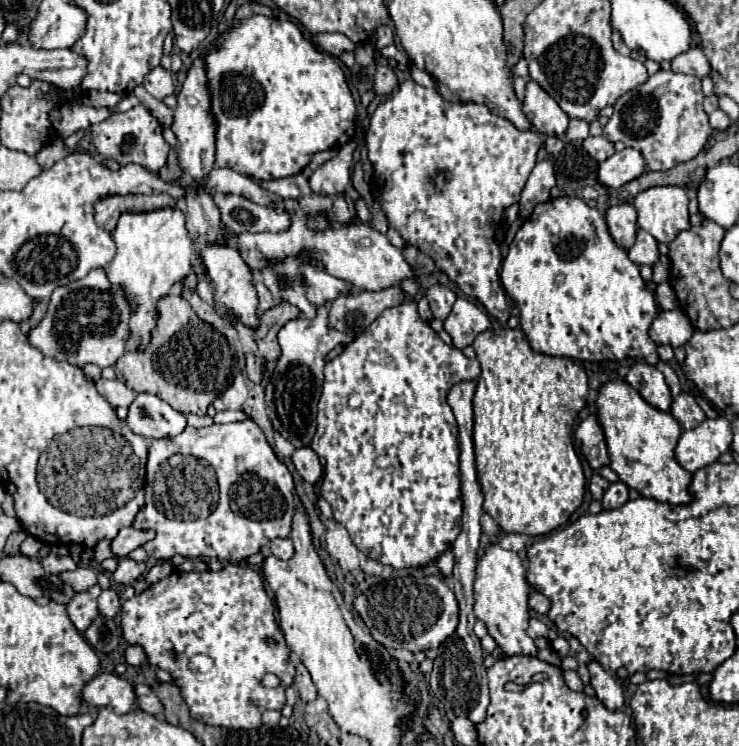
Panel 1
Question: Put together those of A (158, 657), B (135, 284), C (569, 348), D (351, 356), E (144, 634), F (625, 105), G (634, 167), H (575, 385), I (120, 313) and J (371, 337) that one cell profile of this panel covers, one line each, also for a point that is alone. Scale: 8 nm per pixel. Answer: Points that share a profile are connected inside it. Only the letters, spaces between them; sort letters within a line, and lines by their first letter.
A E
B
C
D J
F
G
H
I

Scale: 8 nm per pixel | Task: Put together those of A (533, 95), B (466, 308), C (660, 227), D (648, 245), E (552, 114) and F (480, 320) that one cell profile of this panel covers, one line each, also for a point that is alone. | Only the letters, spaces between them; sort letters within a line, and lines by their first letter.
A E
B F
C
D

